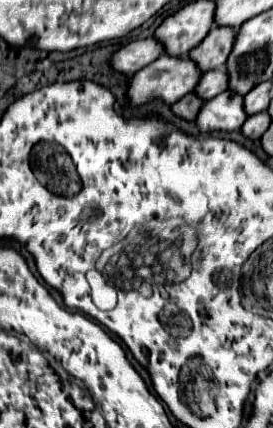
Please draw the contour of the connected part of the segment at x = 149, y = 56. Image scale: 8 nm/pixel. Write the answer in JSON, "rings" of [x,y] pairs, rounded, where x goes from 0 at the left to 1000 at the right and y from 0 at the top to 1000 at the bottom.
{"rings":[[[568,86],[546,91],[516,91],[516,96],[487,96],[473,105],[458,105],[451,114],[436,114],[407,147],[429,166],[458,171],[458,175],[487,175],[509,161],[524,161],[531,152],[546,152],[553,143],[582,138],[604,124],[604,110],[590,96],[575,96]]]}

